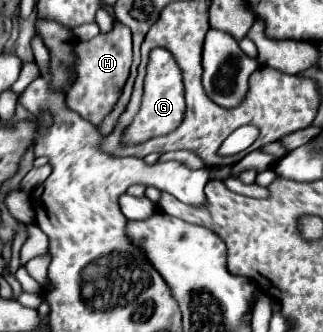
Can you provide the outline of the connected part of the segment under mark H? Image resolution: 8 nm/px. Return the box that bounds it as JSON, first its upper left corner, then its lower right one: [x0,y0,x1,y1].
[66,19,132,125]

